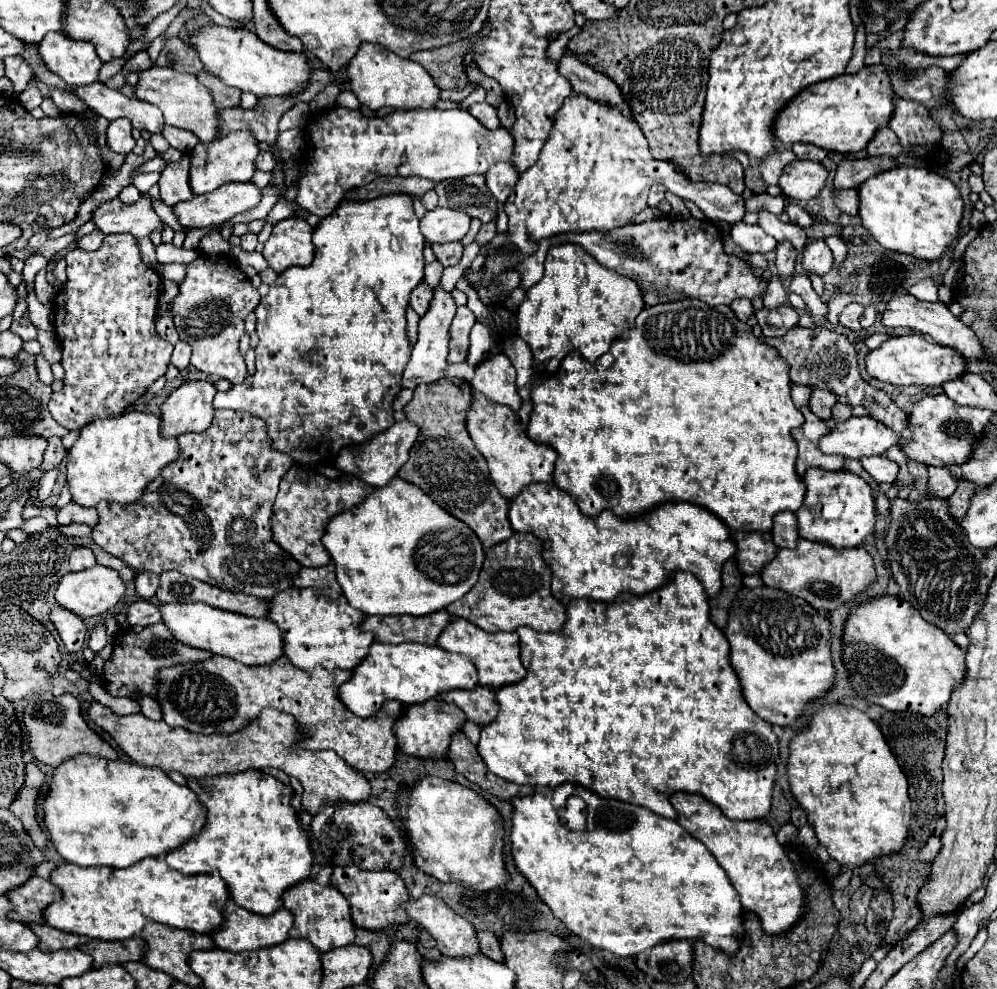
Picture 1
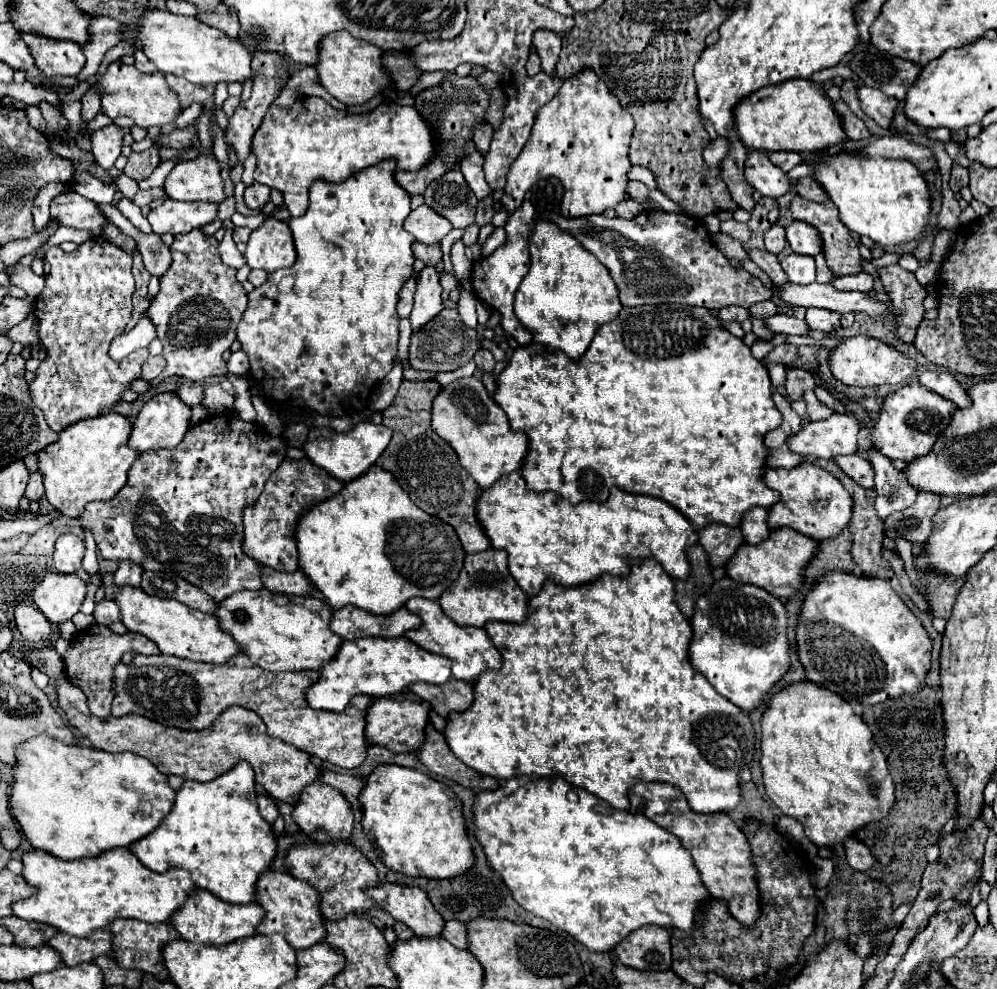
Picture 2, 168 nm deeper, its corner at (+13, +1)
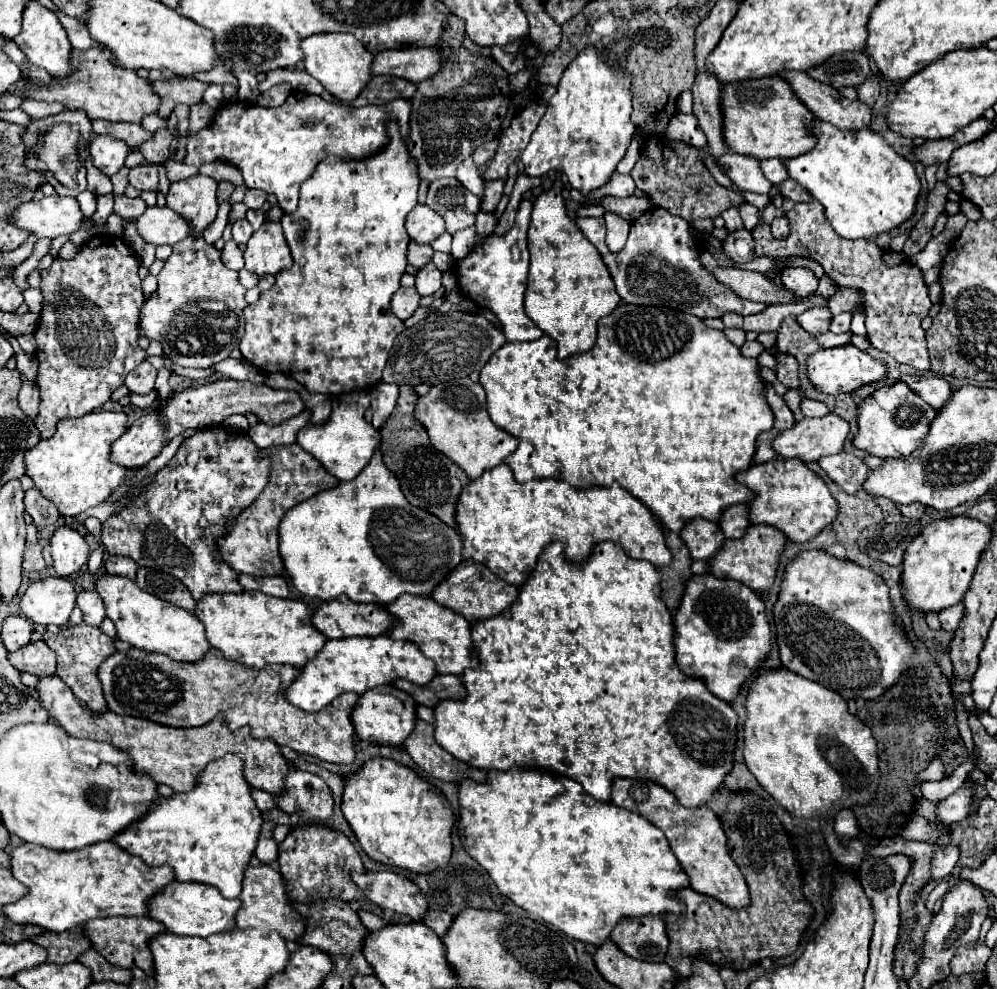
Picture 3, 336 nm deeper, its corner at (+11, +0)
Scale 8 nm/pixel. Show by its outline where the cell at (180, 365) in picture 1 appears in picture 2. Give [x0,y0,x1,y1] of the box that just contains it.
[142,355,166,381]

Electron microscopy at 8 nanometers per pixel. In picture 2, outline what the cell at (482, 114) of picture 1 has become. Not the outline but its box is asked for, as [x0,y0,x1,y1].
[472,121,492,153]

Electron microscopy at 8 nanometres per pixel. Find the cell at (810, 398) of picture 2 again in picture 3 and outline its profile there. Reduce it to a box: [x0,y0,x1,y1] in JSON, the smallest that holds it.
[782,388,804,420]

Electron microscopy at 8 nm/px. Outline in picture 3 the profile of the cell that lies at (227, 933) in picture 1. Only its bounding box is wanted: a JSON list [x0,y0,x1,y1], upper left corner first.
[148,880,240,938]

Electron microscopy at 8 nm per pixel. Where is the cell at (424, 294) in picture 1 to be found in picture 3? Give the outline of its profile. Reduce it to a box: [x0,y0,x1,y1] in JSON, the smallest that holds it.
[390,286,420,320]

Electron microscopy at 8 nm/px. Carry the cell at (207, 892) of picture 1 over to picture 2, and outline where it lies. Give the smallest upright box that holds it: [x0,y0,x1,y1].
[14,849,196,937]

